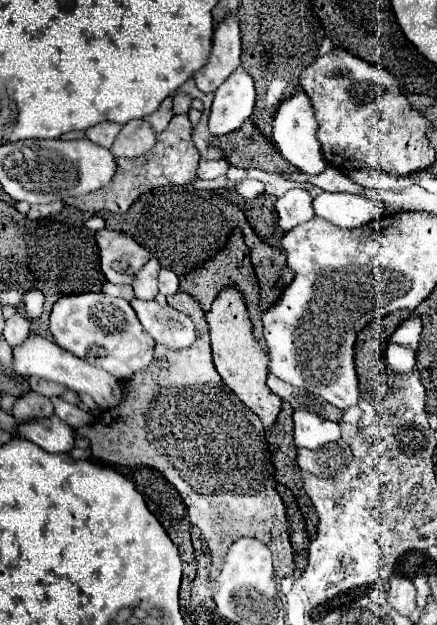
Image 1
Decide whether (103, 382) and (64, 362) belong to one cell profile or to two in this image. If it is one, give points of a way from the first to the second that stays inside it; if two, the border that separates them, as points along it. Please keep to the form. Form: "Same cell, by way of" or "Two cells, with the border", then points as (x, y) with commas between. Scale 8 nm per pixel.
Same cell, by way of (82, 381)

